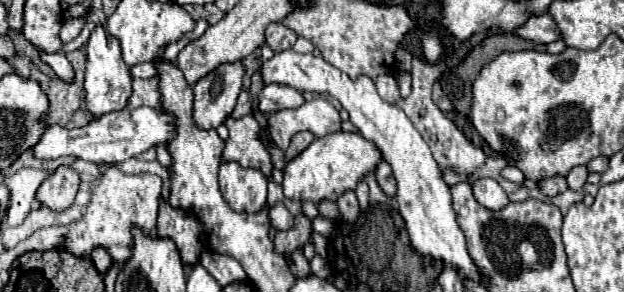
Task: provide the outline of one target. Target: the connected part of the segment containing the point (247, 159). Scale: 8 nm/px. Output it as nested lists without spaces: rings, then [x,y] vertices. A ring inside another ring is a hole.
[[[229,116],[225,120],[225,126],[229,130],[229,140],[223,150],[223,160],[235,160],[243,168],[255,168],[261,170],[265,176],[271,174],[271,158],[259,142],[259,124],[253,116],[233,118]]]

